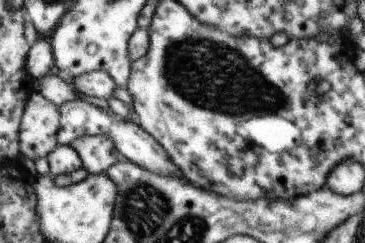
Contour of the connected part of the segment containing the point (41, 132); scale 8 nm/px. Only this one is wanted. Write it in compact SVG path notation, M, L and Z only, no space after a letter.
M35 92L28 102L21 128L22 152L34 161L49 156L59 145L62 110L43 93Z

